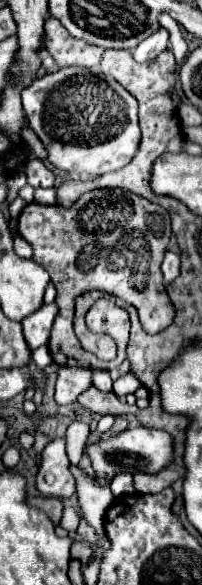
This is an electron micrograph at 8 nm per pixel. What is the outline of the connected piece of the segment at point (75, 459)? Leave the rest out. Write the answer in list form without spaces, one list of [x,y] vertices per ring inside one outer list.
[[[74,421],[68,431],[66,431],[66,443],[68,443],[68,459],[72,465],[78,465],[80,463],[80,457],[82,457],[82,451],[84,451],[84,441],[88,439],[90,435],[90,429],[86,423],[80,423],[80,421]]]

